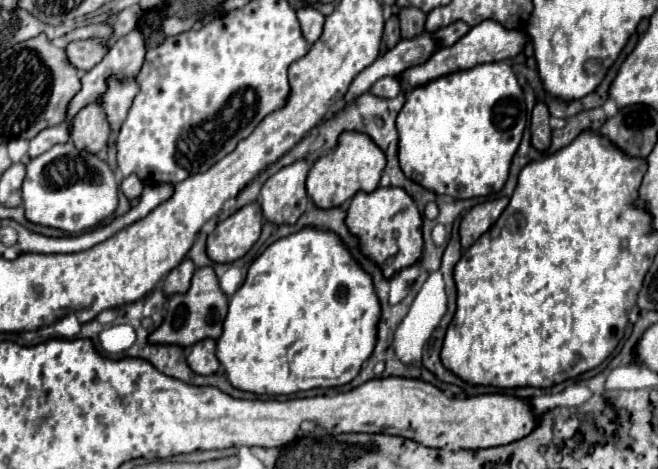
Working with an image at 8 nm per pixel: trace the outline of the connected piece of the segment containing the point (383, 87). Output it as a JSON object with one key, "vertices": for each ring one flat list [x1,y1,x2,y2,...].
{"vertices":[[384,76,384,78,376,80,376,84,370,88,370,92,374,96,382,96,382,98,396,98,400,92,400,80,398,80,398,76]]}

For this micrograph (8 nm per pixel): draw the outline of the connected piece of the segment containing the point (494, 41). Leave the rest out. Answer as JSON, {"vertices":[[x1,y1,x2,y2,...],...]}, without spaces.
{"vertices":[[484,20,478,26,474,26,466,36,462,36,456,44,440,48,438,52,432,54,432,58,428,62,418,64,416,68,408,68,408,72,402,72,400,78,406,80,410,86,416,86,416,84,426,84,430,80,436,80,436,78,440,78,444,74,450,74,450,72,456,72,456,70,474,68,476,64,508,60,508,58,518,56,524,50,528,40,530,40,530,36,522,30,508,30,496,20]]}

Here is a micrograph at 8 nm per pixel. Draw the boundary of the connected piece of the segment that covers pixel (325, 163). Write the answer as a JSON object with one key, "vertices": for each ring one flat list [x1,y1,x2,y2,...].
{"vertices":[[356,130,342,132,338,138,338,144,326,156,318,158,310,168,308,180,306,180,308,196,318,208,342,206,360,190,364,192,376,190,384,166,386,166,386,154,368,134,356,132]]}

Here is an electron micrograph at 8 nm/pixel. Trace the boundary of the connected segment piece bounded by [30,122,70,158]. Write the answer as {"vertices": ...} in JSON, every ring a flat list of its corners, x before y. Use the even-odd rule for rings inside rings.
{"vertices":[[64,122,52,128,44,128,36,138,30,140,30,158,40,156,42,152,50,150,54,144,66,144,68,140,70,140,70,132]]}

